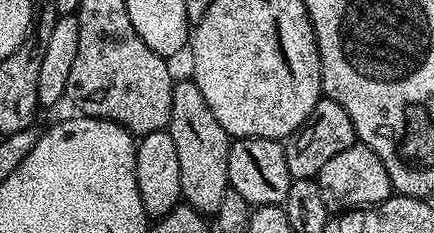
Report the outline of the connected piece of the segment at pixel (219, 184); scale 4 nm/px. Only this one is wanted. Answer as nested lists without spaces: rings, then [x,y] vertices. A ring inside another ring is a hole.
[[[194,79],[175,82],[169,132],[173,143],[177,143],[177,163],[181,163],[182,200],[192,205],[198,213],[215,214],[229,188],[227,184],[229,138],[221,123],[217,123],[213,111],[209,111],[209,103],[205,103],[205,95],[201,95]]]

